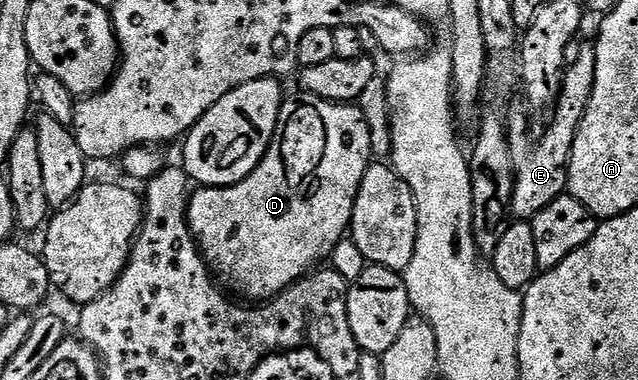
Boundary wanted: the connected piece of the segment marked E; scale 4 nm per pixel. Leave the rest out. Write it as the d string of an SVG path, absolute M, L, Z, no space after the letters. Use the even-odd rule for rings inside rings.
M581 45L577 58L566 68L561 79L561 92L557 95L555 108L552 110L553 122L549 130L542 135L541 141L529 141L525 134L525 121L517 117L507 125L511 159L513 160L513 204L511 213L517 219L531 219L547 207L556 197L566 192L569 183L569 160L571 147L575 143L575 135L583 115L587 111L587 103L591 99L591 91L595 83L595 51L593 45Z

